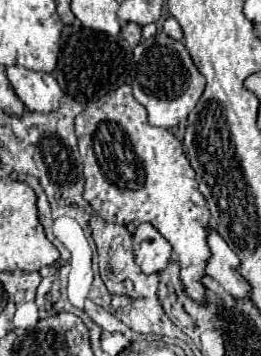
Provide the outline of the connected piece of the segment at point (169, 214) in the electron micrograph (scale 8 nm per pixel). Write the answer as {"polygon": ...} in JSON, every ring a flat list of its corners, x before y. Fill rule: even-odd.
{"polygon":[[121,85,115,91,109,91,99,101,89,103,77,117,75,117,75,133,79,139,79,151,83,161,85,173,85,193,83,197,89,201,93,211,101,215,105,221,133,225,137,227,143,221,149,221,173,247,181,273,179,281,185,287,187,297,197,303,205,303,205,285,201,279,205,277,205,267,211,257,207,235,209,235,209,209,205,197,197,189,195,171,189,165,189,159,183,153,181,141,169,131,149,125,145,107,133,97,129,85]]}

